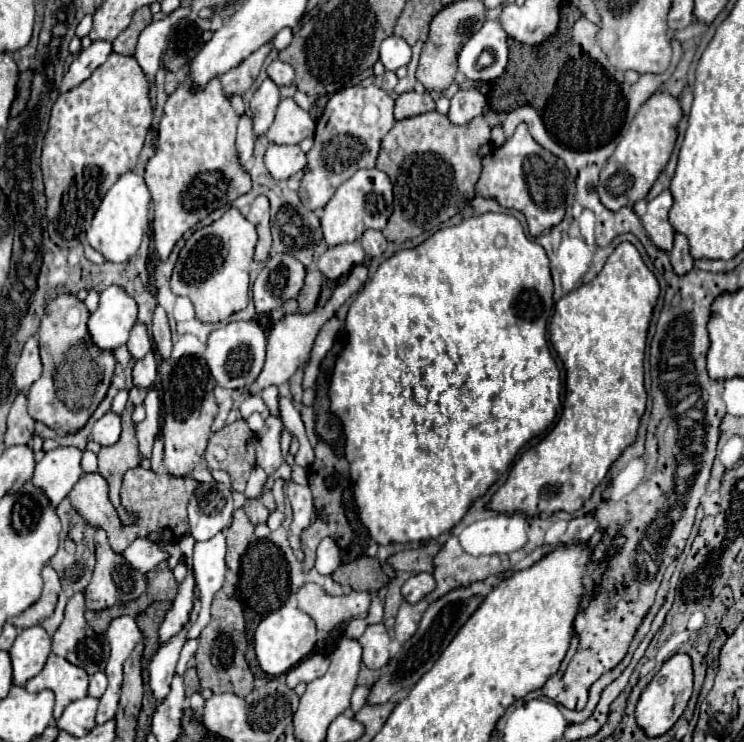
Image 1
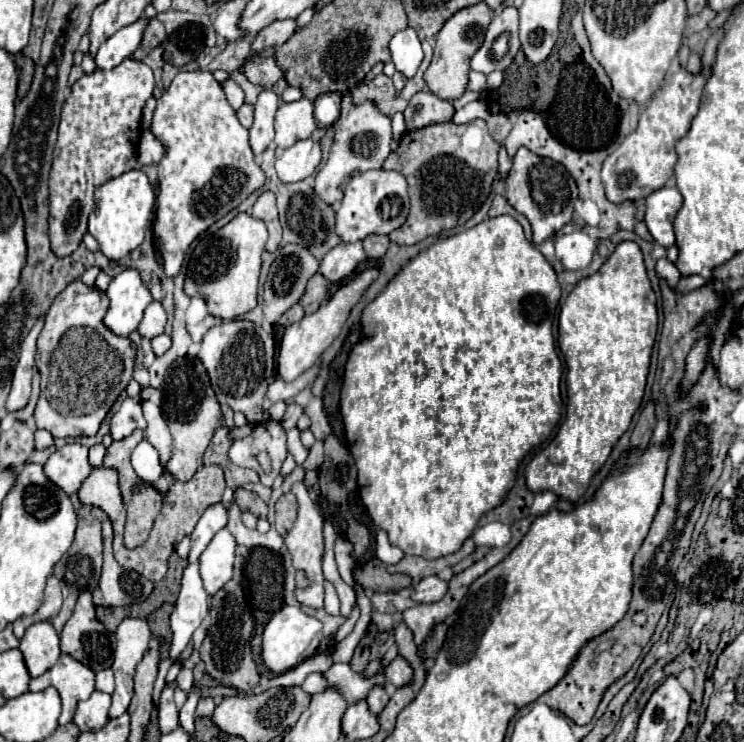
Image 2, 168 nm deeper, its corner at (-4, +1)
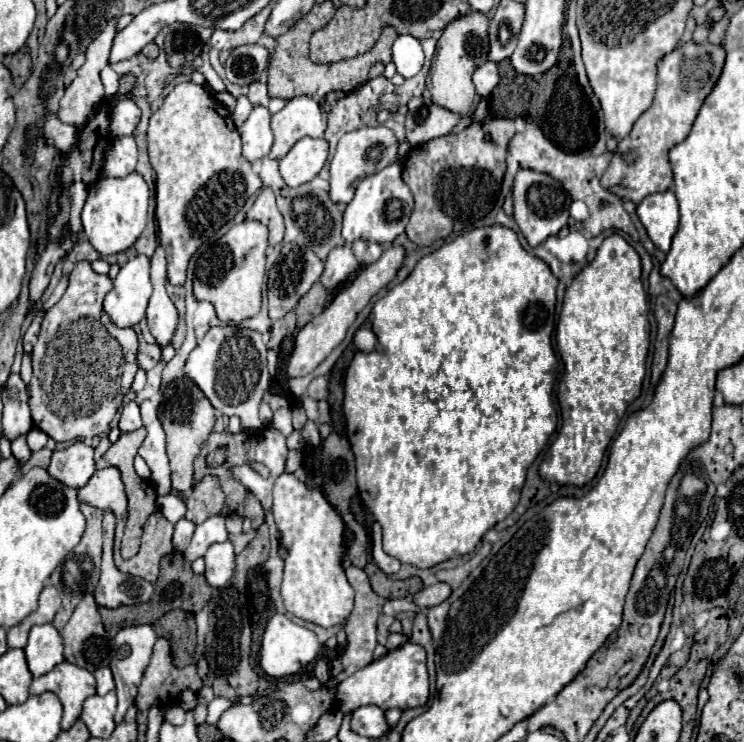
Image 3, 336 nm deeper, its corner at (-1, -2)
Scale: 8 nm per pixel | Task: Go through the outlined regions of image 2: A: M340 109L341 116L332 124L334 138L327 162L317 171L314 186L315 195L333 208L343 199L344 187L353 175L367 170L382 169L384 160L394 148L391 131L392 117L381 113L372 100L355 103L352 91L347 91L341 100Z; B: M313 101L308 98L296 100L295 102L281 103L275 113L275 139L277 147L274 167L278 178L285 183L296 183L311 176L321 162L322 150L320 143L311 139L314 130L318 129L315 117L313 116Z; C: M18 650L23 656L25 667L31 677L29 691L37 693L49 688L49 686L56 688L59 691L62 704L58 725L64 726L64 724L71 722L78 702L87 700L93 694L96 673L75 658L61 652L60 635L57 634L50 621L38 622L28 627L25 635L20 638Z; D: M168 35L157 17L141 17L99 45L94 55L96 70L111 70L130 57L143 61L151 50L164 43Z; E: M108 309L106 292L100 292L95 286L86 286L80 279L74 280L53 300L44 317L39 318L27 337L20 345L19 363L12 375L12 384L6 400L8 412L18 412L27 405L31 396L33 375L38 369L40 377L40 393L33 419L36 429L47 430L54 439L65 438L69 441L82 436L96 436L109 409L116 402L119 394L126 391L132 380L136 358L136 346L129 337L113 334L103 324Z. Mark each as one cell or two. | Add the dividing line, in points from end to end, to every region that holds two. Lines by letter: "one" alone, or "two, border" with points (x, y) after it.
A: one
B: two, border (310, 137), (298, 139), (289, 147), (277, 150)
C: two, border (61, 652), (50, 667), (43, 673), (31, 678)
D: two, border (145, 18), (145, 26), (139, 43), (131, 54), (132, 56)
E: two, border (44, 317), (36, 340), (34, 361), (37, 368)

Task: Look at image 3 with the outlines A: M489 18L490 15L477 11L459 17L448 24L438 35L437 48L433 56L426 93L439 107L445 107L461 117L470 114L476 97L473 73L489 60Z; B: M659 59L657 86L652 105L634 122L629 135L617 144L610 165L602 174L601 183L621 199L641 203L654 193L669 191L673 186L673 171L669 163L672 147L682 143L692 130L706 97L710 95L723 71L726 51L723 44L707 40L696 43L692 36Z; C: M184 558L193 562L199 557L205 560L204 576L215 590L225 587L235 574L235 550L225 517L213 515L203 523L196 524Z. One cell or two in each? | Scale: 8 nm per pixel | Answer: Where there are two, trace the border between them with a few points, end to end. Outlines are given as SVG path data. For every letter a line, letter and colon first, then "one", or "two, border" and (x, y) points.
A: one
B: one
C: two, border (230, 539), (224, 542), (215, 542), (203, 556)

